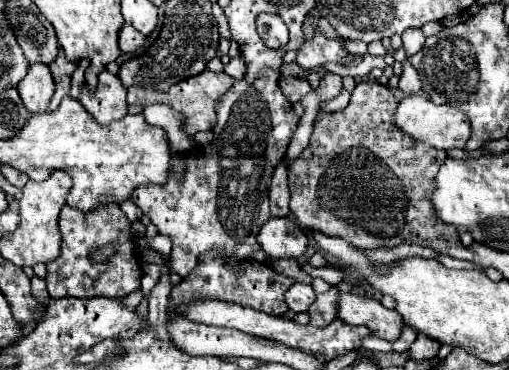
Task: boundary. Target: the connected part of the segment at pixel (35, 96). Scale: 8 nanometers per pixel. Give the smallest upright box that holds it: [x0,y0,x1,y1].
[17,63,55,113]

